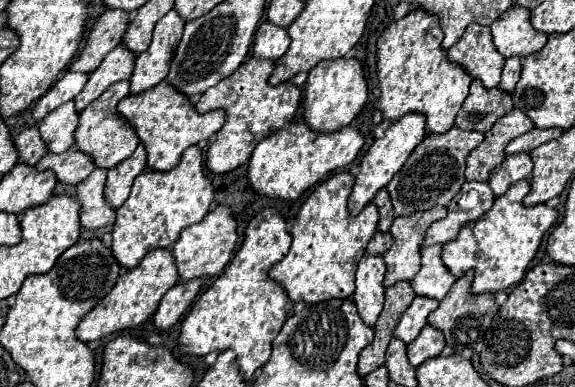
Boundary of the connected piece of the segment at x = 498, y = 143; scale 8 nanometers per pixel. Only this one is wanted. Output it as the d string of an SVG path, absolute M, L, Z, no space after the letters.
M512 109L504 117L500 117L484 135L482 145L468 155L466 181L488 181L492 169L506 159L506 145L532 127L532 119L528 119L528 115L524 115L520 109Z

